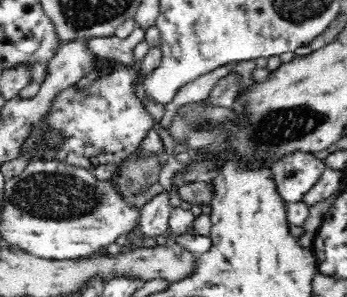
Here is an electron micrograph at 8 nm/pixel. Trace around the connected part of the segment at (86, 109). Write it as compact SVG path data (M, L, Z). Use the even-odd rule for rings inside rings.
M120 64L113 75L96 81L89 86L89 93L78 95L72 87L66 89L54 101L51 113L35 130L36 135L26 145L28 149L37 140L40 128L46 124L61 126L68 137L68 146L58 154L45 154L46 157L58 157L62 161L76 163L93 170L100 164L120 163L138 147L141 140L152 129L153 119L144 111L142 101L134 95L133 82L135 72Z

